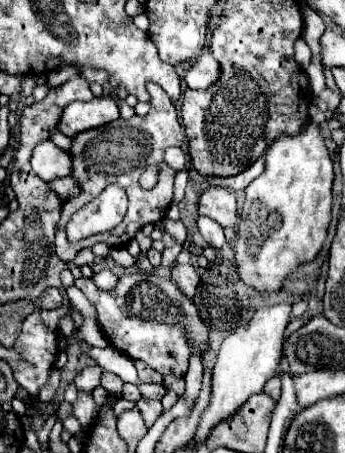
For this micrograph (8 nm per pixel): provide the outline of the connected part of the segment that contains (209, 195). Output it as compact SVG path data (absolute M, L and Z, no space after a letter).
M209 186L199 198L199 214L213 218L221 226L235 228L237 224L237 200L227 188Z

